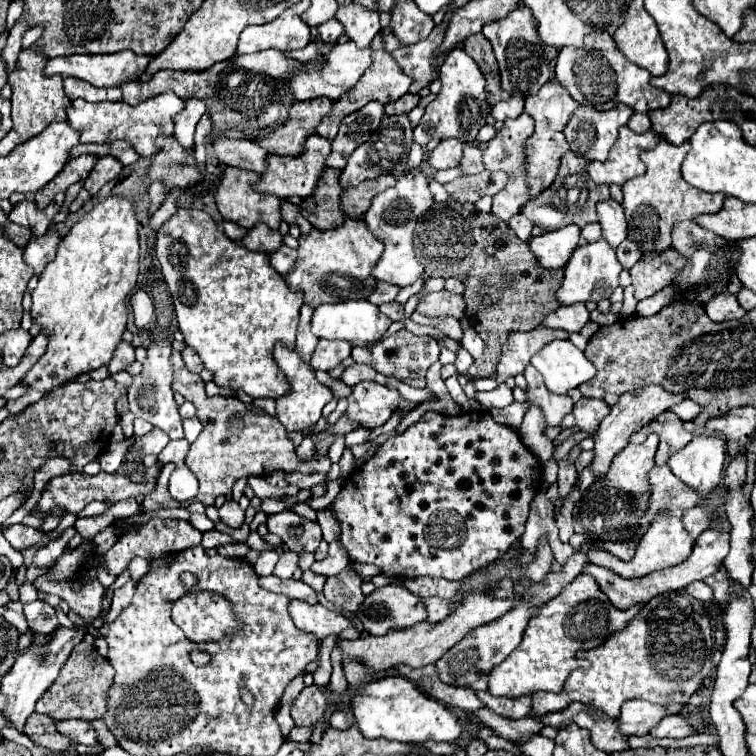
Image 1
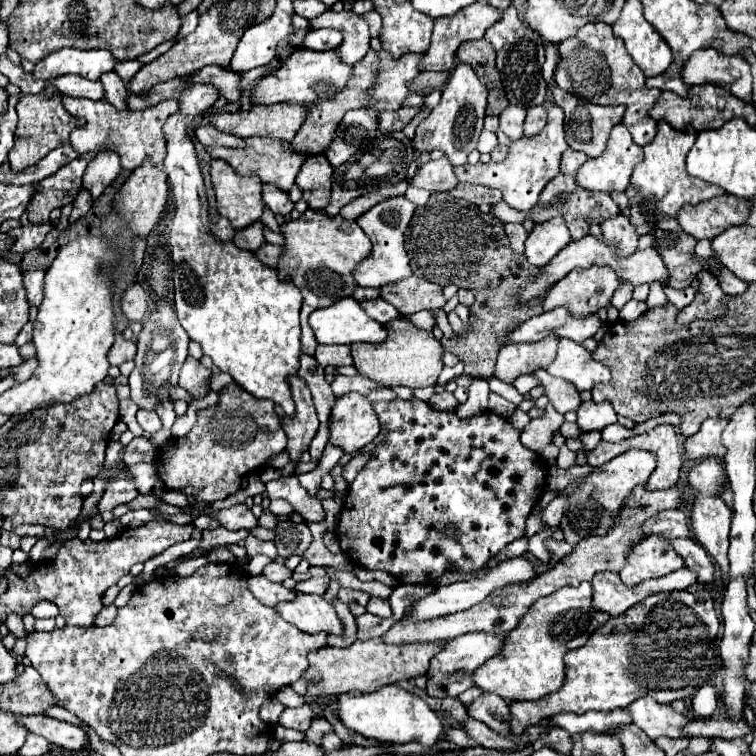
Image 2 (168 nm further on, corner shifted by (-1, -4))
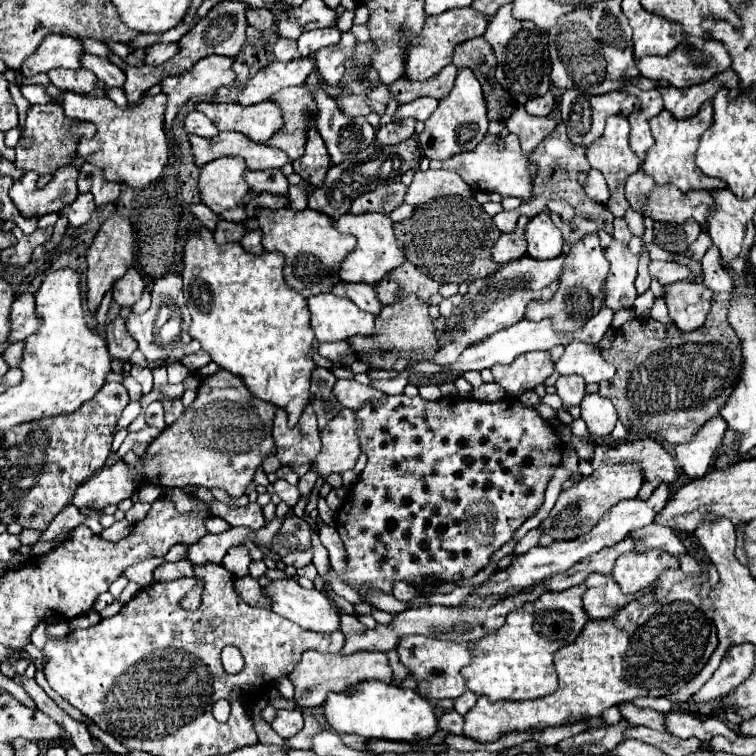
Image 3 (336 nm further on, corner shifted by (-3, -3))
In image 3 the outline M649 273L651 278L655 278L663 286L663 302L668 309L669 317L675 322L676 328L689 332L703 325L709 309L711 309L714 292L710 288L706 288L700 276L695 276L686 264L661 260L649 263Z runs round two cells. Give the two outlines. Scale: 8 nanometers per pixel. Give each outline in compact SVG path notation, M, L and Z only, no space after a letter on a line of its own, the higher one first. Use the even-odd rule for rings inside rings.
M651 261L649 263L649 273L651 278L655 278L662 286L684 280L697 281L701 278L695 276L688 265L676 261Z
M701 278L663 286L663 292L663 302L676 328L689 332L703 325L711 309L714 292L706 288Z

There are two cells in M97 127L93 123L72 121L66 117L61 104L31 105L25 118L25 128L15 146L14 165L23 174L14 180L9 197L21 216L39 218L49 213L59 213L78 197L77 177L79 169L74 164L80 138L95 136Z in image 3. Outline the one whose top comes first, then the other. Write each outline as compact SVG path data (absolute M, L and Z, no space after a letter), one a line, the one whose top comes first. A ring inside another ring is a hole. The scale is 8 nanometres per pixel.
M55 101L53 104L31 105L25 118L22 136L15 146L14 165L23 172L30 170L38 172L37 188L42 189L53 179L58 169L74 164L80 138L94 137L95 132L97 127L93 123L72 121L66 117L61 104Z
M74 165L62 167L42 189L37 188L38 172L23 172L10 187L9 197L21 216L39 218L49 213L59 213L78 197L77 177L79 169Z

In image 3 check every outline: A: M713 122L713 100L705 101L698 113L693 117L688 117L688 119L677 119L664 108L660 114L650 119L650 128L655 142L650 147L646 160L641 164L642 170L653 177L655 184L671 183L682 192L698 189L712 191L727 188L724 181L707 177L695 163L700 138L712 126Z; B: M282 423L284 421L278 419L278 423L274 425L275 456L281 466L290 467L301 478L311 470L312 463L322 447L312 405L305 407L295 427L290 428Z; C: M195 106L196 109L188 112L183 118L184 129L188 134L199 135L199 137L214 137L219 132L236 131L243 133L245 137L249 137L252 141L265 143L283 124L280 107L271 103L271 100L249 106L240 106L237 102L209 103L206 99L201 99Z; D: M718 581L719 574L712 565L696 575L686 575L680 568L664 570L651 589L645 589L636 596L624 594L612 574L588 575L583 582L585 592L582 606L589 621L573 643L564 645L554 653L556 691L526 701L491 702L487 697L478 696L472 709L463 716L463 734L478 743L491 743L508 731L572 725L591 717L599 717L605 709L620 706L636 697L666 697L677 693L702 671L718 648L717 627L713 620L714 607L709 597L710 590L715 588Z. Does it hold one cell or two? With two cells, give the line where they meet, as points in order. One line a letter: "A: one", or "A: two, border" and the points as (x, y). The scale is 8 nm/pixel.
A: one
B: one
C: two, border (195, 110), (201, 112), (219, 131)
D: two, border (637, 596), (606, 618), (589, 619)

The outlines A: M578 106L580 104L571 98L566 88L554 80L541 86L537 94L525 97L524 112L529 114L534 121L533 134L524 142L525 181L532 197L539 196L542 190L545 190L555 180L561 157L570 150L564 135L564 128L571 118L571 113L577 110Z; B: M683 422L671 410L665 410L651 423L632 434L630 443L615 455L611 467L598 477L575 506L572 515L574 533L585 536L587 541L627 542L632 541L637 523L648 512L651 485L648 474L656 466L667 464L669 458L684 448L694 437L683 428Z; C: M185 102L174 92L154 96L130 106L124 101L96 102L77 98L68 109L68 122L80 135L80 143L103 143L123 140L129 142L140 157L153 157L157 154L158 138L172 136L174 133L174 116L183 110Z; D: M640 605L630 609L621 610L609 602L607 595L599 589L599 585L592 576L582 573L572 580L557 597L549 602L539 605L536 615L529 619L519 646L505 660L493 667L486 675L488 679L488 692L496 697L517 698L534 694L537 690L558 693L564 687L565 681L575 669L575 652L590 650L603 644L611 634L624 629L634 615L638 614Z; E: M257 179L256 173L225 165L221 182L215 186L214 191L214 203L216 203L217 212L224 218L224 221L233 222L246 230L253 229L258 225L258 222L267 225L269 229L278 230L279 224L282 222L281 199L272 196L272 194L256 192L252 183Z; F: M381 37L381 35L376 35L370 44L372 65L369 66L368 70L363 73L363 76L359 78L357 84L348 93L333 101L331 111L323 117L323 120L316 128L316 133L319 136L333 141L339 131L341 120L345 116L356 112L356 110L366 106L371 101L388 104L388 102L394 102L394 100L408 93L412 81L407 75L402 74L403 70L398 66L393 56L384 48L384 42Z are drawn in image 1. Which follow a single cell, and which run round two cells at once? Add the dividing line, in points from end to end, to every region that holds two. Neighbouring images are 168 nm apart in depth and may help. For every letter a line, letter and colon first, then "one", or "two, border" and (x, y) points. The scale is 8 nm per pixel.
A: one
B: two, border (630, 443), (641, 442), (654, 432), (658, 436), (654, 456), (656, 464)
C: one
D: one
E: one
F: one

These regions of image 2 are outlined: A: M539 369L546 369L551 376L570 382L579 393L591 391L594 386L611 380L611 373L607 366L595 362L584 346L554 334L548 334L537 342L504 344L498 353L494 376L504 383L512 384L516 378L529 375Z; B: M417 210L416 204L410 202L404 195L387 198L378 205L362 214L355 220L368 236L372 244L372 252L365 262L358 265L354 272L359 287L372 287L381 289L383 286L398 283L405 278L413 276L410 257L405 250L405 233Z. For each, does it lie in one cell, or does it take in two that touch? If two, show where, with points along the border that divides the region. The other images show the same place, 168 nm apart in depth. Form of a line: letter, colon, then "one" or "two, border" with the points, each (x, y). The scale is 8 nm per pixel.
A: two, border (559, 338), (556, 353), (545, 368)
B: one

